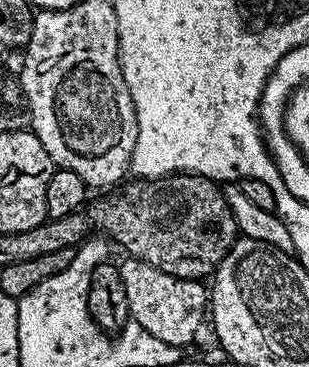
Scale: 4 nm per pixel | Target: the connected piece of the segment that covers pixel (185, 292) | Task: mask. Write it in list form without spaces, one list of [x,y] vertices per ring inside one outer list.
[[[132,256],[121,262],[124,291],[128,295],[128,307],[133,321],[140,323],[148,335],[162,339],[169,345],[186,347],[186,344],[198,333],[198,328],[208,317],[208,289],[202,281],[180,279],[176,275],[168,275],[156,267]]]

